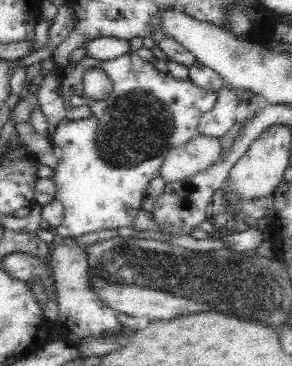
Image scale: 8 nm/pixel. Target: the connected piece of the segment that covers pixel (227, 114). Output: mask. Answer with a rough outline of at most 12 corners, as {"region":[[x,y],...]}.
{"region":[[219,89],[198,133],[221,139],[235,125],[238,91]]}

